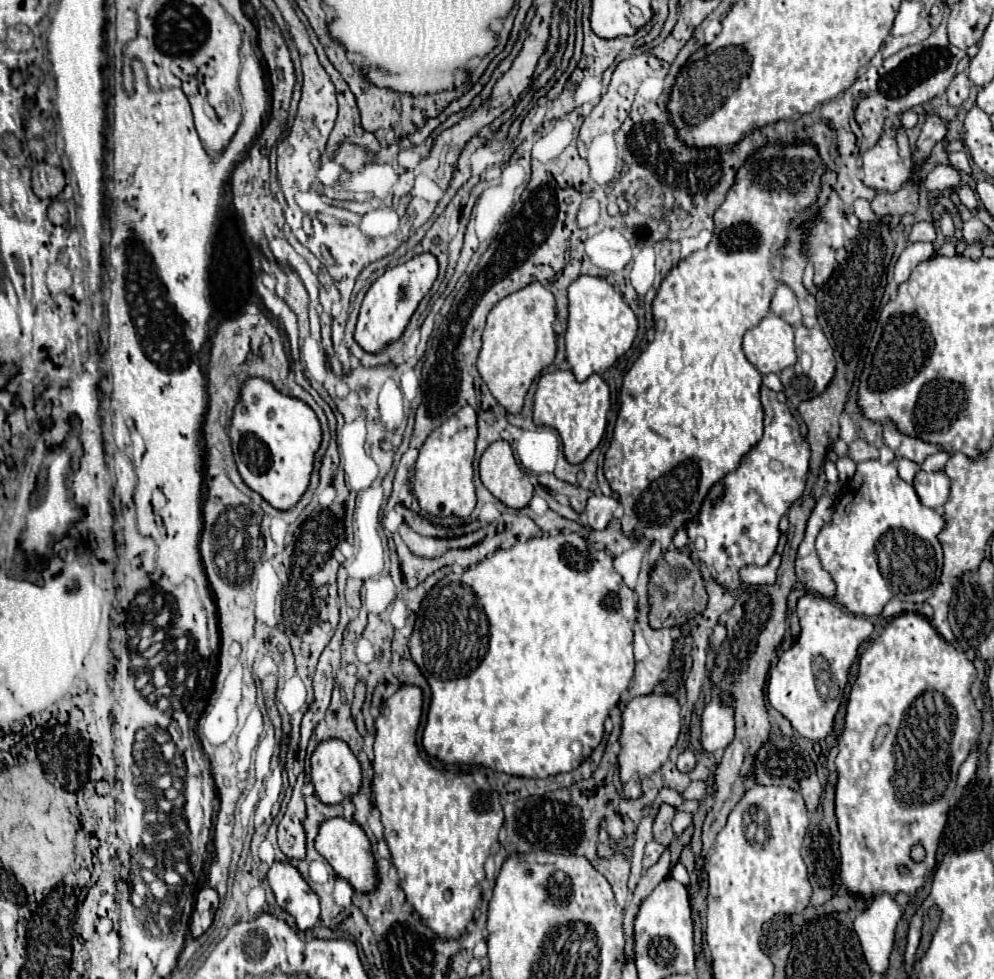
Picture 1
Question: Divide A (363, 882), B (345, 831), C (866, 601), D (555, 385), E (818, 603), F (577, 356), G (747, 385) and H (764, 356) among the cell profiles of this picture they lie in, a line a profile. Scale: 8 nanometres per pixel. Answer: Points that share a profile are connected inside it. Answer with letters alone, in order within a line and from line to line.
A B
C
D
E
F
G
H

